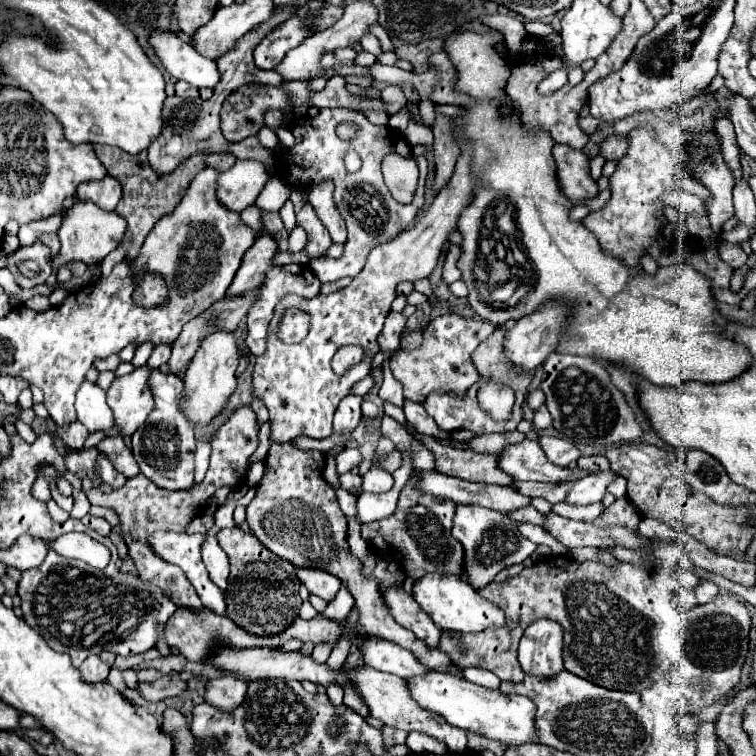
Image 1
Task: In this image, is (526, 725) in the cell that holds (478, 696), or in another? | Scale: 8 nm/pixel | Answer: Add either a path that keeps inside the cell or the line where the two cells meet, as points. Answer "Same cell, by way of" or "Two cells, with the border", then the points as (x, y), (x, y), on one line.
Same cell, by way of (493, 709)

